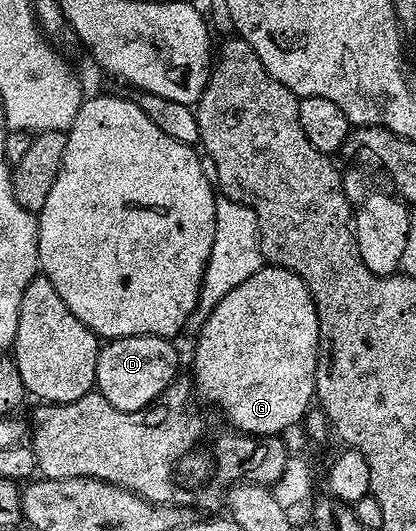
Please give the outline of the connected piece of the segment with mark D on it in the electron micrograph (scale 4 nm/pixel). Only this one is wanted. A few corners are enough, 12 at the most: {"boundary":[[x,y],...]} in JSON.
{"boundary":[[162,336],[99,349],[95,388],[117,410],[148,408],[180,375]]}

